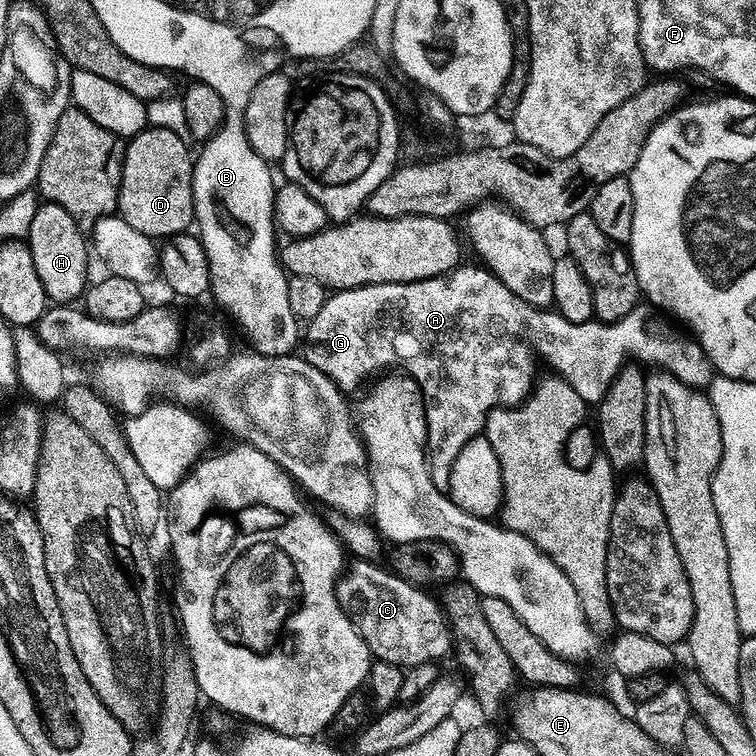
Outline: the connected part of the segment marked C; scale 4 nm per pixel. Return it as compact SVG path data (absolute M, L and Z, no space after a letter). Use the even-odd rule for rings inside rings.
M357 559L352 563L347 565L344 575L341 576L340 581L336 583L336 597L342 606L342 610L354 622L354 626L358 630L358 634L362 634L362 638L366 642L366 646L370 646L373 657L375 657L380 664L392 664L394 667L398 667L403 670L409 670L427 663L444 662L444 659L451 654L452 646L454 650L454 639L452 634L452 625L449 623L448 614L442 607L441 601L439 600L438 602L434 597L428 596L432 594L429 594L427 591L425 591L425 589L416 588L412 584L407 584L407 582L405 582L401 576L396 575L395 572L389 570L387 567L384 567L385 569L379 568L379 563L373 562L371 559Z

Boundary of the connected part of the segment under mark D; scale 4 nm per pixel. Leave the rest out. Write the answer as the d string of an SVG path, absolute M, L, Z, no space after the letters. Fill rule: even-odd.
M153 127L127 141L126 160L131 165L130 178L125 176L120 183L118 212L142 234L153 238L171 238L183 236L193 227L196 219L192 185L194 156L188 153L188 147L189 141L170 130ZM168 167L172 167L172 176L168 176L164 169Z

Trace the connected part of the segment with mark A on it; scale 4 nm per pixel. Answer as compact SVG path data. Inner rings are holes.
M461 266L447 276L413 284L384 284L384 296L392 296L392 300L388 300L388 304L392 304L392 312L388 312L388 316L408 316L408 320L392 320L392 328L400 332L400 324L404 324L404 332L396 336L396 348L400 348L400 356L408 360L408 374L417 380L424 395L428 419L427 463L438 490L448 492L450 474L454 470L454 462L458 462L458 454L462 454L470 441L485 431L488 415L496 408L522 405L532 396L538 375L536 376L536 360L532 357L528 332L536 336L536 348L553 368L551 371L570 382L570 386L582 394L589 406L604 403L610 386L629 362L657 364L655 367L659 371L678 378L686 386L697 390L711 389L714 369L700 343L683 331L675 332L667 324L667 319L659 320L656 317L659 316L657 309L651 306L635 308L625 320L617 324L566 322L566 318L556 310L539 312L536 308L529 307L511 293L495 273L487 267L479 267ZM396 300L416 300L416 304L396 304Z

